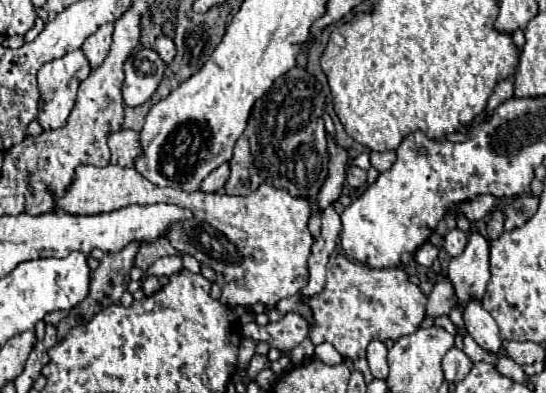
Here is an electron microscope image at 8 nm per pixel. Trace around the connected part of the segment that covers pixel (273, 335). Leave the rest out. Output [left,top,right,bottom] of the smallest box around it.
[243,313,307,351]

